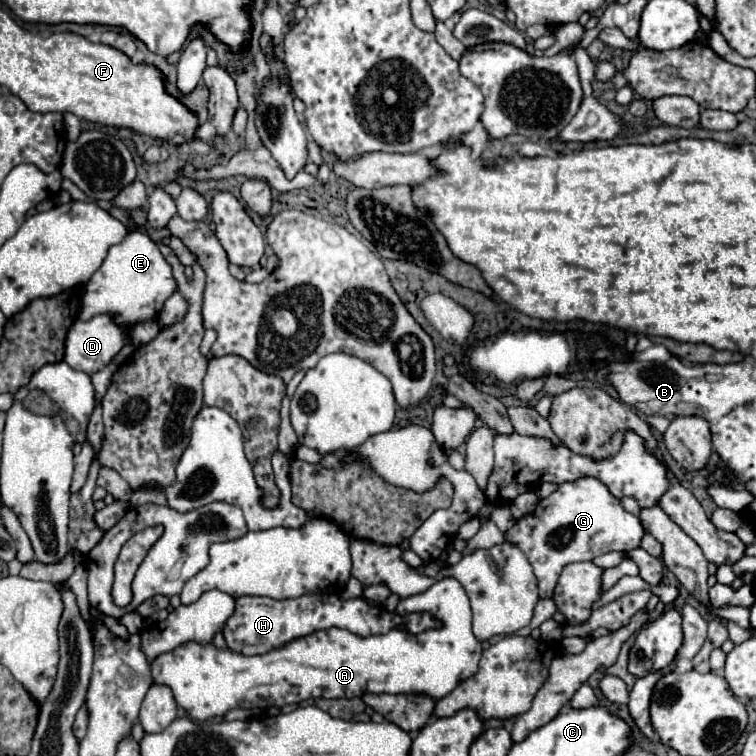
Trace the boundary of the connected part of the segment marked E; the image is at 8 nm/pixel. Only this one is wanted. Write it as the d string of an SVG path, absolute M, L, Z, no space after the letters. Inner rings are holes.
M131 231L121 243L109 249L103 265L85 283L79 319L89 321L95 315L109 315L117 325L125 325L129 329L137 323L159 317L163 303L175 293L175 289L177 283L173 279L171 265L161 255L157 243L141 231Z

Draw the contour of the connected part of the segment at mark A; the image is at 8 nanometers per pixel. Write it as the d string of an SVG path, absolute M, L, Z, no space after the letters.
M445 577L425 593L401 599L399 607L413 607L415 613L425 611L441 621L441 627L427 629L419 635L395 627L385 635L365 639L347 629L333 627L255 657L245 657L231 649L217 649L211 643L197 645L191 641L159 655L151 663L153 681L167 685L177 705L181 705L191 719L205 721L209 717L223 717L235 707L267 709L271 705L283 707L315 697L351 699L363 693L425 693L439 701L461 681L477 673L483 647L471 631L469 597L457 579Z

